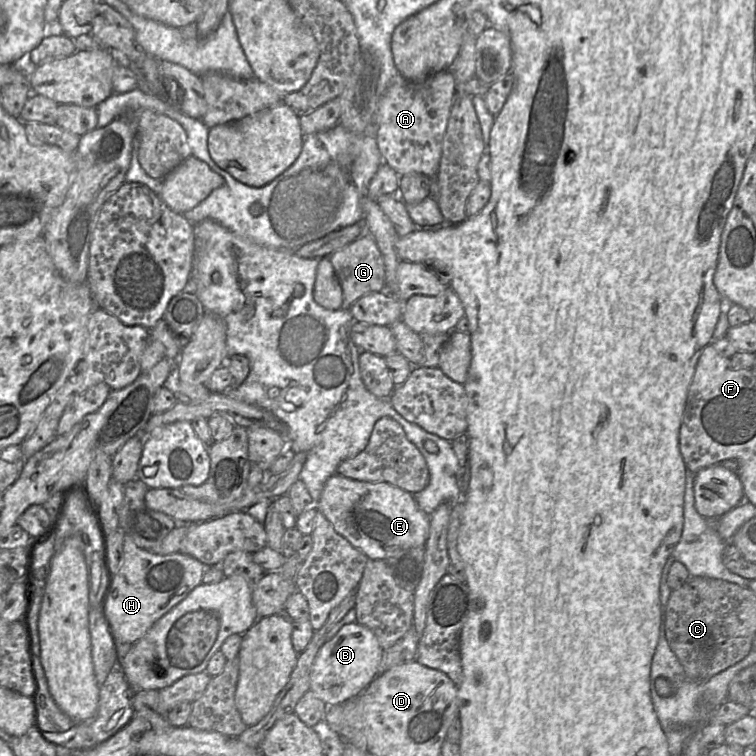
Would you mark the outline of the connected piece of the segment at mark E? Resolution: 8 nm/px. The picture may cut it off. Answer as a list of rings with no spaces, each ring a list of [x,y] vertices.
[[[335,473],[323,487],[317,509],[368,559],[387,560],[394,554],[412,547],[425,546],[430,532],[430,516],[419,508],[415,497],[386,482],[366,482]]]

